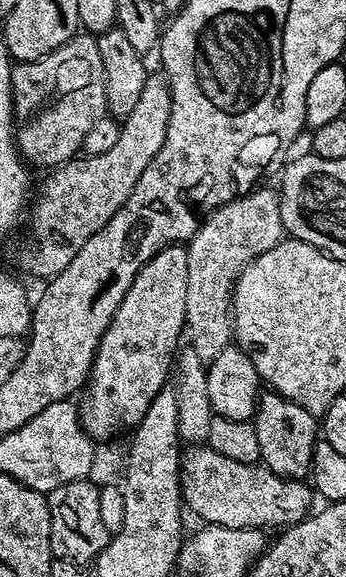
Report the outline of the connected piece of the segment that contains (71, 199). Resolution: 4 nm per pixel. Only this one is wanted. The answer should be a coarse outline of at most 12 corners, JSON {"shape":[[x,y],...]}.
{"shape":[[151,73],[108,152],[75,156],[32,198],[49,280],[116,216],[160,152],[170,88]]}

